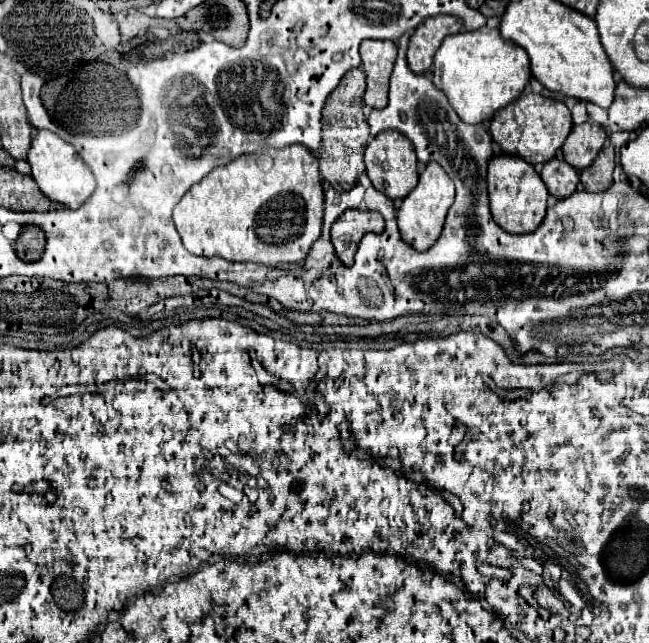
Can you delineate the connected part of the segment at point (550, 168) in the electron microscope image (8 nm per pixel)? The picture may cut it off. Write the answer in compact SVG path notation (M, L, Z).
M564 160L546 162L540 176L542 176L550 196L554 196L556 200L564 200L572 192L576 192L578 182L580 182L578 172L574 168L570 168L570 164L566 164Z

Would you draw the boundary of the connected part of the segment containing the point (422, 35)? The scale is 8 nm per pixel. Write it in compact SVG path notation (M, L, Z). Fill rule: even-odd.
M432 16L424 20L414 34L410 36L408 46L408 66L414 74L424 74L432 68L432 60L442 40L450 34L458 34L462 30L462 20L456 16Z

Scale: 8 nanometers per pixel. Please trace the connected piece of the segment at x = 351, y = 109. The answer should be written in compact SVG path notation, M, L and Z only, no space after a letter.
M354 68L346 72L338 88L328 96L322 112L322 148L320 172L336 192L348 192L356 186L358 176L364 174L364 148L370 140L370 128L362 114L362 94L366 90L364 72Z

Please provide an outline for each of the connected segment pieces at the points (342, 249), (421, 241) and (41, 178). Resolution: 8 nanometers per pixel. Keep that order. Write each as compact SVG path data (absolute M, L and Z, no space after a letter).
M370 210L344 212L332 224L332 244L336 256L342 260L344 266L352 266L362 236L368 232L380 234L382 230L384 230L384 218L378 212L370 212Z
M430 162L424 168L424 172L420 174L418 186L414 188L414 192L410 192L398 208L398 228L400 228L402 240L418 252L428 250L442 234L444 218L446 218L452 202L454 202L454 182L446 176L446 172L442 170L440 164Z
M38 130L32 138L32 148L28 152L28 162L32 166L32 176L42 190L44 196L48 196L52 202L58 202L70 210L78 210L96 190L96 180L92 170L86 166L86 162L78 156L78 152L66 144L60 136L48 130Z

